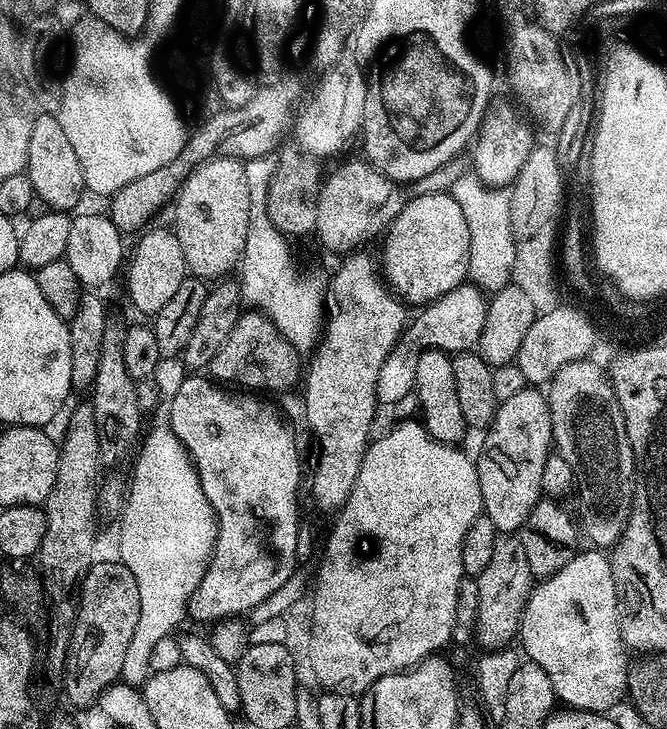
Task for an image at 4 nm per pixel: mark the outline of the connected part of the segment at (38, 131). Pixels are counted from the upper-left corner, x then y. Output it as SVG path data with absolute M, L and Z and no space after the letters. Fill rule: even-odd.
M44 111L37 115L34 127L30 130L26 173L30 182L33 183L35 195L42 198L48 210L68 214L81 207L79 206L80 199L86 196L84 167L82 162L78 162L78 154L74 154L70 141L62 130L59 115L52 113L51 116L50 113Z

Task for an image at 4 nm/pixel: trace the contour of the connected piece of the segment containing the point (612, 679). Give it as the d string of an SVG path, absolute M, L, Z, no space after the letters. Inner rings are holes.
M577 551L576 557L558 574L547 576L533 587L528 604L520 619L518 633L519 643L524 643L524 652L529 661L542 670L550 678L556 691L557 701L561 705L586 710L587 712L611 713L612 707L621 699L625 699L628 690L628 669L630 667L629 649L624 647L624 639L620 633L620 615L618 614L618 598L614 586L612 561L603 551Z

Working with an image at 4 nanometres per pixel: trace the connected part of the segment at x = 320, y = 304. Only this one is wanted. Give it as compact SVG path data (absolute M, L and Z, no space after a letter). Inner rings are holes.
M268 156L243 161L246 187L250 190L250 218L246 230L244 255L238 265L238 285L243 303L249 309L263 314L288 340L297 353L308 354L317 347L322 335L322 321L326 316L325 289L308 272L303 272L292 257L289 237L270 222L268 191L270 182L278 175L278 168Z

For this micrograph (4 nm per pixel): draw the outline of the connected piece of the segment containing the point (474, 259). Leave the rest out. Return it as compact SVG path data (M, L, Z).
M474 174L467 175L459 175L448 191L460 206L470 235L467 277L481 291L495 294L511 281L511 268L517 250L517 245L512 242L514 231L510 222L510 195L503 189L484 187Z

